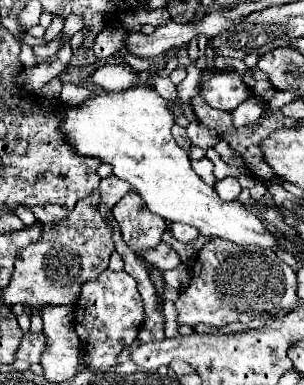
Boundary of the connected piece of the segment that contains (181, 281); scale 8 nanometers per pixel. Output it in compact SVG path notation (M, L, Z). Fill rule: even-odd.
M184 263L173 270L163 272L166 283L174 289L181 289L190 282L190 269Z

